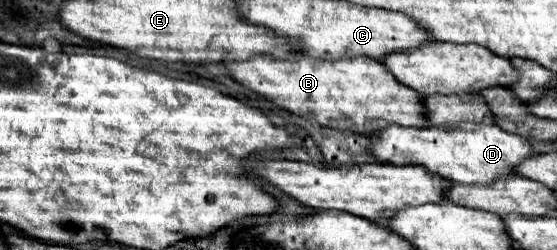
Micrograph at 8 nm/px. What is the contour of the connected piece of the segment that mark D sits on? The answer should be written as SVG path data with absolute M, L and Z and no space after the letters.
M456 123L448 127L388 127L372 135L372 155L382 163L422 165L452 183L490 185L498 177L508 177L528 157L536 155L532 145L514 133L506 133L498 125L488 123Z

